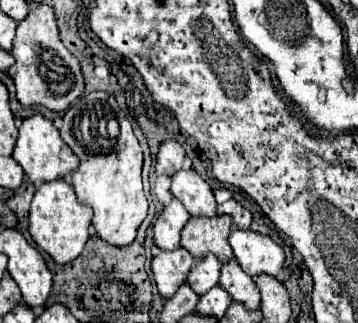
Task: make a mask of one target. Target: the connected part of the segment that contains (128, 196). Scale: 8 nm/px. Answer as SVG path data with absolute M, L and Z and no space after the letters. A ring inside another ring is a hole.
M91 92L73 102L65 112L61 138L81 160L79 168L71 174L71 186L77 200L93 208L93 226L97 236L115 248L129 246L147 216L147 198L141 184L143 150L133 134L131 122L125 118L113 96L107 92ZM113 122L117 130L109 128Z

